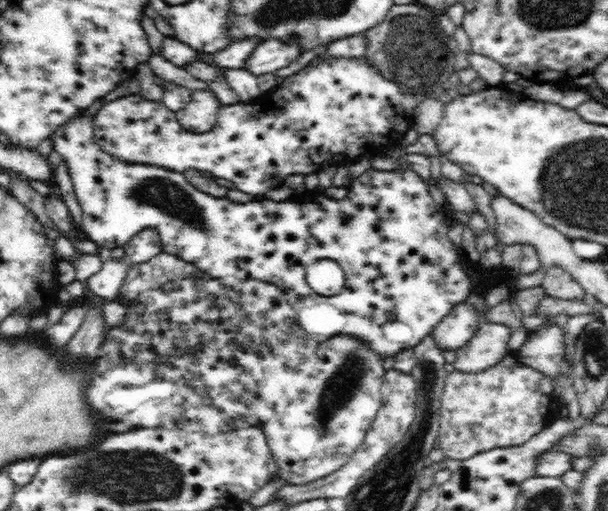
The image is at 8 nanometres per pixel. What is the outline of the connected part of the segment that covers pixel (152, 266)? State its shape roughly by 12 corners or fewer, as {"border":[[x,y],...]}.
{"border":[[162,251],[131,264],[118,294],[144,291],[192,276],[194,263]]}

